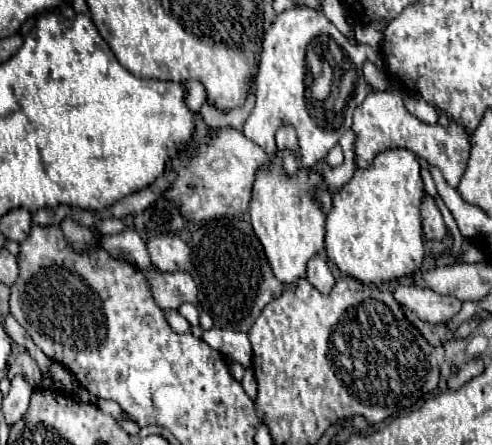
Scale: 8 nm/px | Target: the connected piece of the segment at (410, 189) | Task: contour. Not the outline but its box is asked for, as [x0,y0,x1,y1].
[325,149,425,283]

